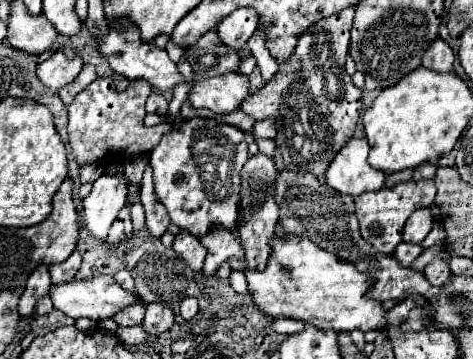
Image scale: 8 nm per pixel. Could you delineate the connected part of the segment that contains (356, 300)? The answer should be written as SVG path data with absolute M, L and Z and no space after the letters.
M274 235L270 239L270 247L272 253L268 257L266 269L264 271L250 271L250 269L242 269L248 281L248 291L250 297L254 301L254 305L268 317L290 317L290 319L298 319L304 323L312 323L318 329L332 329L336 333L340 331L382 331L388 327L388 319L386 319L386 311L382 309L382 301L370 299L368 291L374 285L374 279L370 275L360 273L352 263L344 263L340 261L336 255L320 249L314 241L308 239L308 235Z

